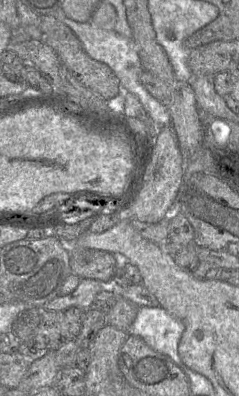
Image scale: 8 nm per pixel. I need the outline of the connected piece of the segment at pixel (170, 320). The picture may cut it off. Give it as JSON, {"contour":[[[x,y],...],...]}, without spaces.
{"contour":[[[140,306],[127,333],[142,338],[152,349],[169,356],[177,366],[181,363],[184,367],[178,352],[184,329],[183,322],[162,307]]]}

